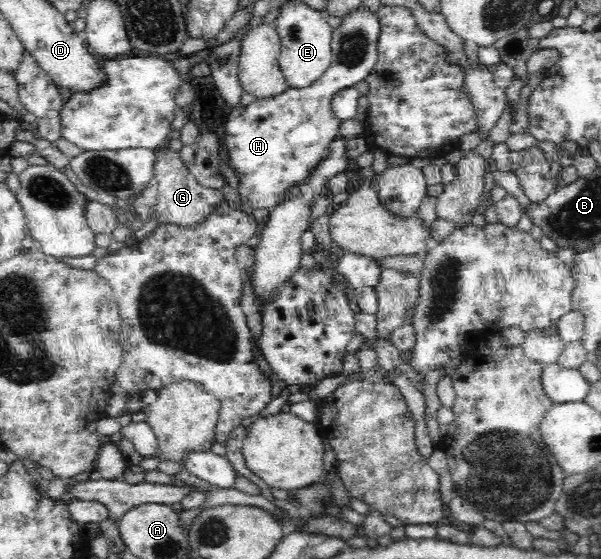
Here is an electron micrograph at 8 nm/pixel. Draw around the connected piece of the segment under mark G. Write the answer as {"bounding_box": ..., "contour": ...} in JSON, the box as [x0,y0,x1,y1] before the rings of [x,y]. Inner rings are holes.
{"bounding_box":[133,148,224,224],"contour":[[[170,148],[165,151],[159,149],[156,149],[154,178],[149,182],[148,190],[142,194],[142,198],[136,199],[133,204],[137,216],[148,222],[151,218],[150,212],[155,211],[161,223],[194,224],[204,220],[212,212],[214,204],[224,200],[222,192],[220,189],[203,188],[190,170],[183,165],[176,151]]]}

